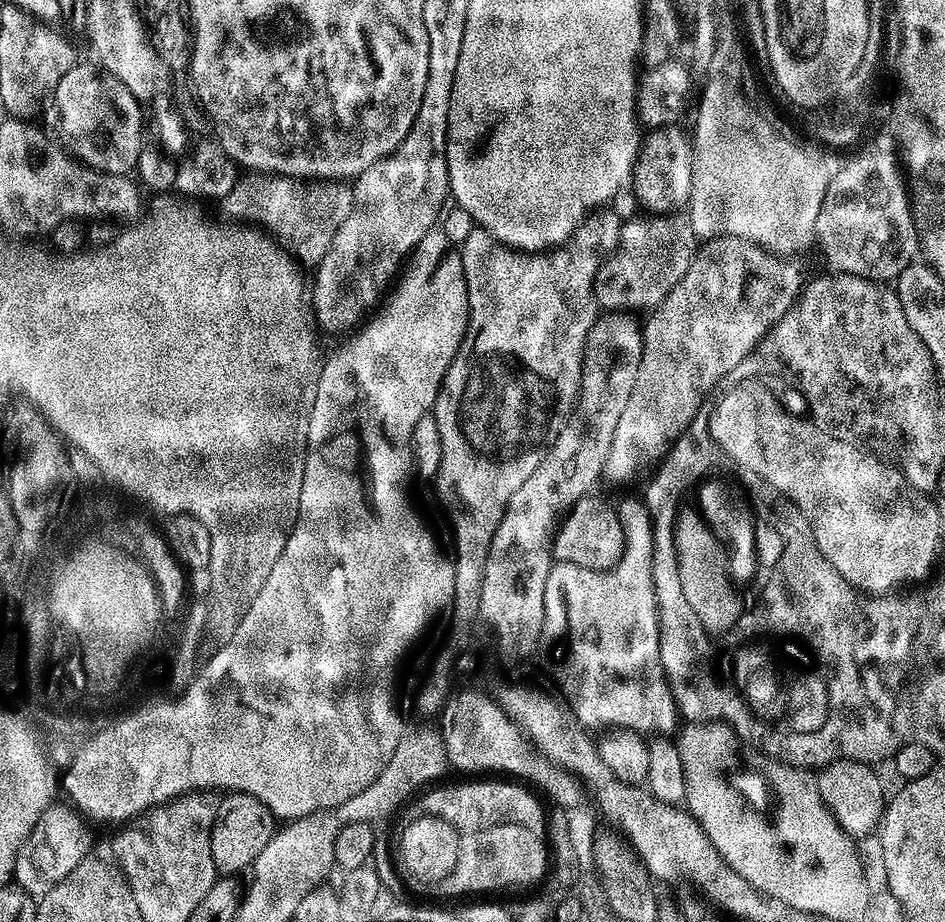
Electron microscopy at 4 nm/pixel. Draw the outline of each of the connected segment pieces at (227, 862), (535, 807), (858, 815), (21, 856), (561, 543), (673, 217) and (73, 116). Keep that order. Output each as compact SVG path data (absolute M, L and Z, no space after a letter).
M228 792L225 800L215 805L210 830L210 854L214 854L217 873L236 874L242 868L251 869L253 863L266 850L266 842L278 830L277 817L273 816L258 798L245 792Z
M476 778L473 780L476 780L473 784L448 784L445 788L429 787L423 795L416 798L421 798L421 800L413 799L403 809L403 823L414 822L419 816L433 816L450 822L450 826L454 826L461 834L507 824L540 828L540 815L546 812L546 808L545 805L540 804L541 797L535 791L527 792L524 789L527 787L523 783L513 782L508 778Z
M837 758L834 763L819 769L816 776L818 794L822 802L830 810L840 829L850 837L868 836L871 832L873 835L884 817L886 792L884 796L884 784L876 771L873 765Z
M53 802L15 855L13 881L33 898L44 896L51 888L58 886L58 882L91 853L92 836L85 824L87 821L75 807L72 808Z
M589 494L568 509L552 543L552 555L561 564L577 564L590 570L606 571L620 563L624 554L624 521L621 513L607 508Z
M640 214L644 216L636 216L633 220L625 219L620 226L620 242L610 255L600 265L600 269L596 271L596 277L592 282L592 294L596 297L596 303L604 310L651 310L658 307L666 298L666 294L670 294L670 290L674 290L674 286L678 284L682 278L682 274L686 274L686 270L690 270L690 262L696 257L698 247L698 237L692 232L692 226L687 219L680 214Z
M77 62L73 68L66 70L66 74L62 74L62 82L58 82L56 87L54 101L56 100L56 116L60 119L59 139L66 145L67 151L91 168L107 172L109 176L131 173L136 167L142 147L140 131L144 128L144 120L140 117L141 101L136 100L134 94L130 94L130 90L126 90L126 86L114 78L114 74L104 71L95 63L87 63Z

